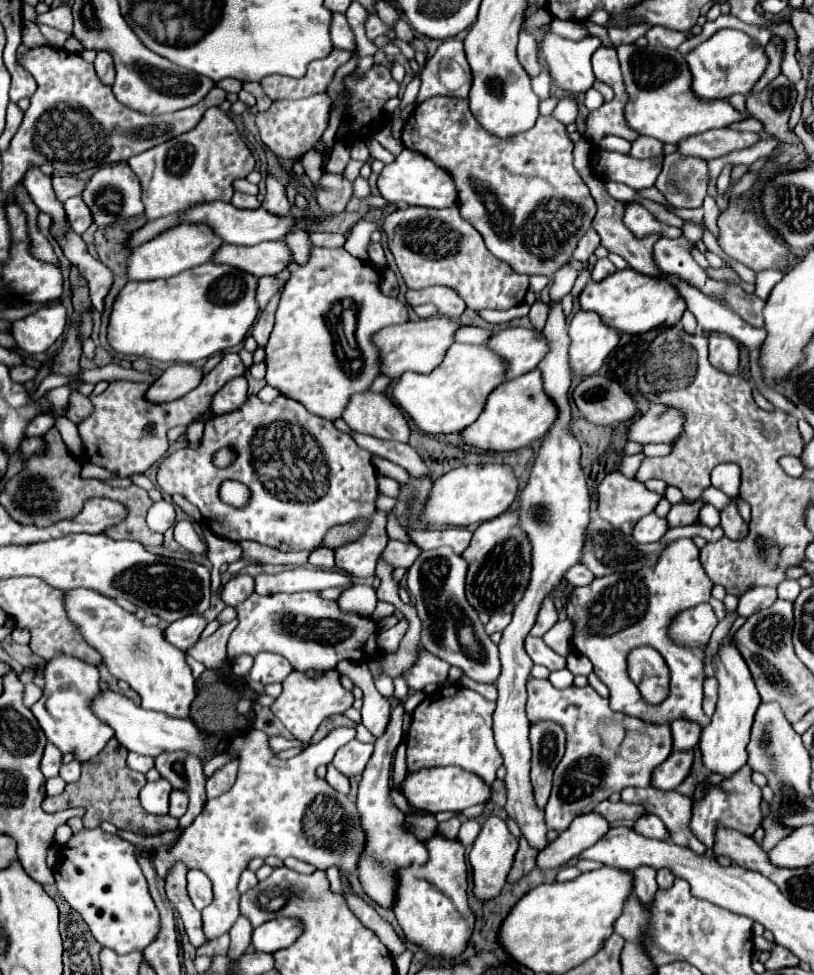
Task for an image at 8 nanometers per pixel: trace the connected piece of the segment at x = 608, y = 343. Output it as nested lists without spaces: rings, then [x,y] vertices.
[[[576,312],[570,320],[570,368],[574,374],[592,376],[602,366],[604,358],[618,344],[620,334],[600,322],[594,312]]]

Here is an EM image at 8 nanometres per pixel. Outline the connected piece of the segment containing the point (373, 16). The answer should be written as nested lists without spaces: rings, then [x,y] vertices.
[[[376,8],[372,10],[372,12],[368,12],[368,18],[366,18],[366,36],[370,38],[370,40],[374,40],[376,36],[388,36],[390,40],[394,40],[396,36],[394,36],[394,30],[388,30],[382,22],[380,22],[380,18],[378,18],[378,14],[376,14]]]

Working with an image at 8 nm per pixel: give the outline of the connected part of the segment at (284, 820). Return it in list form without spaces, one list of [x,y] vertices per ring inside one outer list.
[[[334,728],[324,740],[320,740],[318,744],[308,744],[302,754],[288,760],[276,756],[276,752],[268,744],[268,736],[262,730],[250,730],[244,736],[232,738],[230,746],[238,754],[240,764],[236,784],[226,794],[208,800],[200,816],[180,834],[180,838],[174,844],[164,848],[148,848],[152,862],[156,862],[156,872],[162,878],[176,860],[182,860],[188,866],[188,870],[198,868],[212,880],[214,900],[210,906],[202,910],[204,936],[208,942],[226,934],[228,928],[232,928],[232,924],[236,922],[236,916],[240,916],[238,910],[240,892],[236,890],[236,886],[240,874],[246,870],[246,864],[254,856],[276,856],[280,860],[292,856],[316,866],[318,870],[338,866],[346,872],[354,872],[360,848],[364,848],[364,836],[360,832],[360,816],[356,816],[356,806],[348,796],[338,794],[324,778],[316,774],[316,768],[320,764],[328,764],[334,758],[336,750],[354,738],[356,738],[354,728]]]

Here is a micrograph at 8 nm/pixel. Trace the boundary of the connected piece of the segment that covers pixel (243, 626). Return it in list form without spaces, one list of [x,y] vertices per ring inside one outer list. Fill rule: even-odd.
[[[318,592],[296,594],[252,594],[238,608],[238,628],[228,640],[228,658],[238,654],[256,656],[258,652],[276,652],[292,664],[294,670],[332,670],[342,660],[364,662],[378,654],[376,632],[372,618],[342,614],[334,600],[324,600]]]

